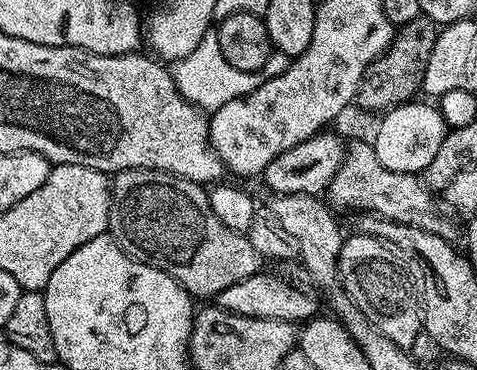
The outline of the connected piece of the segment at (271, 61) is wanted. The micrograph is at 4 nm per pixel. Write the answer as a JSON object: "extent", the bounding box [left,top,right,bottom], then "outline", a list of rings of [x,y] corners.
{"extent":[174,29,279,113],"outline":[[[210,29],[200,40],[199,45],[174,66],[174,81],[184,98],[197,106],[198,109],[212,113],[225,103],[245,97],[251,91],[257,90],[262,83],[274,78],[279,71],[277,60],[279,60],[278,56],[273,54],[268,57],[267,63],[262,69],[255,72],[239,71],[237,68],[231,67],[223,58],[223,53],[219,50],[217,34]]]}

